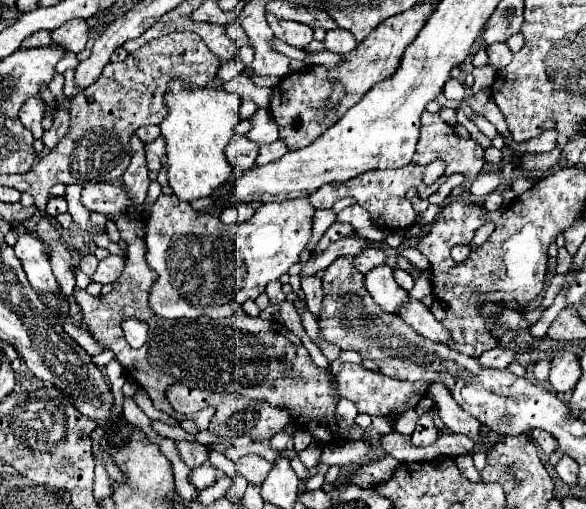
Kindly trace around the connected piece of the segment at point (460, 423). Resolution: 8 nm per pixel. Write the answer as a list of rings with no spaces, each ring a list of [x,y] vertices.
[[[438,380],[430,382],[428,396],[436,402],[438,414],[450,434],[466,434],[474,442],[482,442],[482,436],[478,434],[482,424],[478,424],[478,420],[474,420],[474,416],[468,412],[462,412],[460,404],[450,396],[450,392],[446,392],[446,386],[442,386]]]

